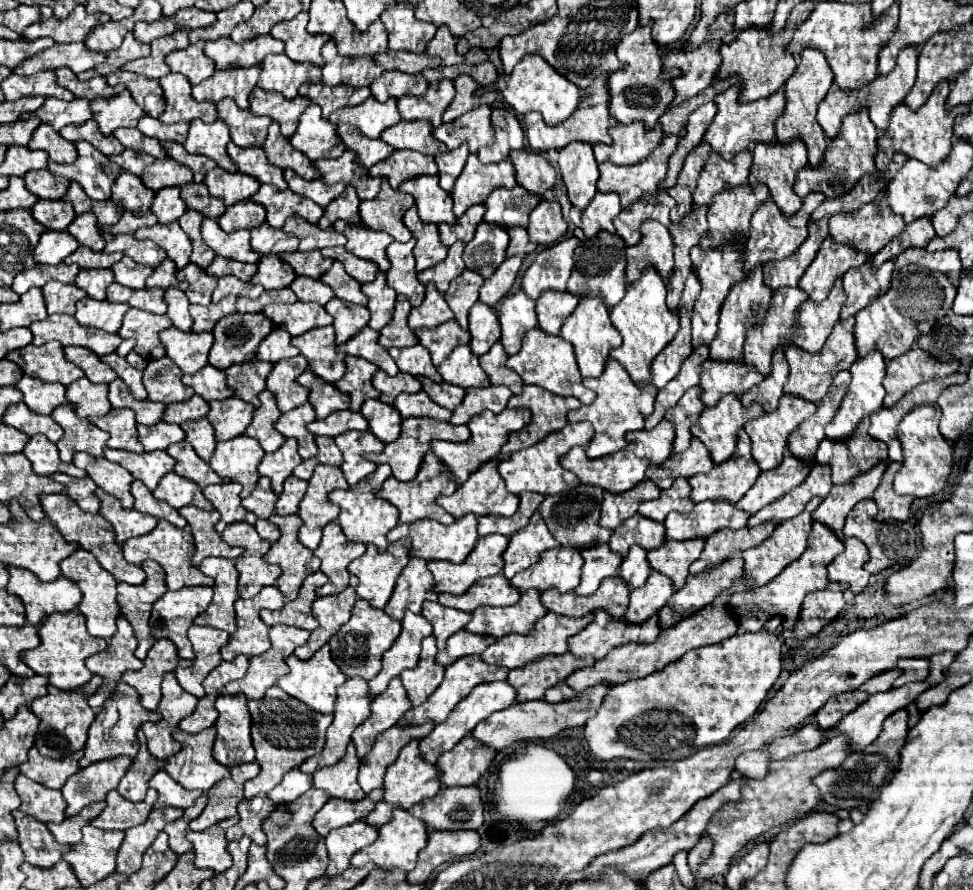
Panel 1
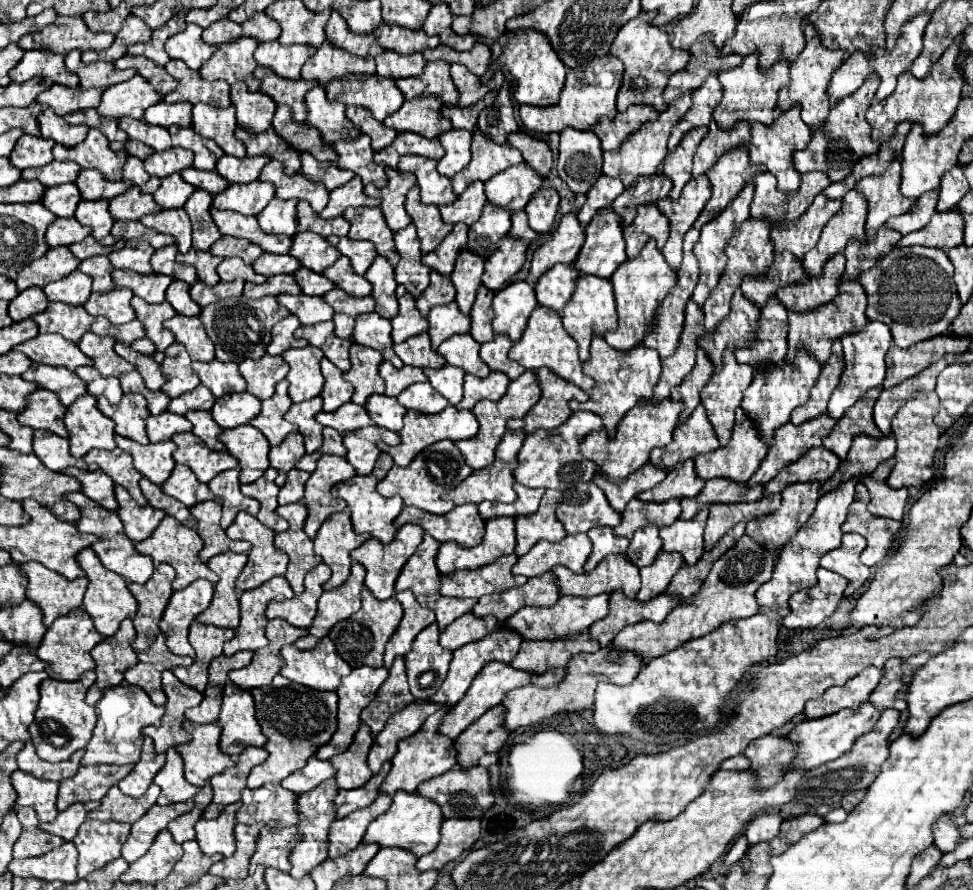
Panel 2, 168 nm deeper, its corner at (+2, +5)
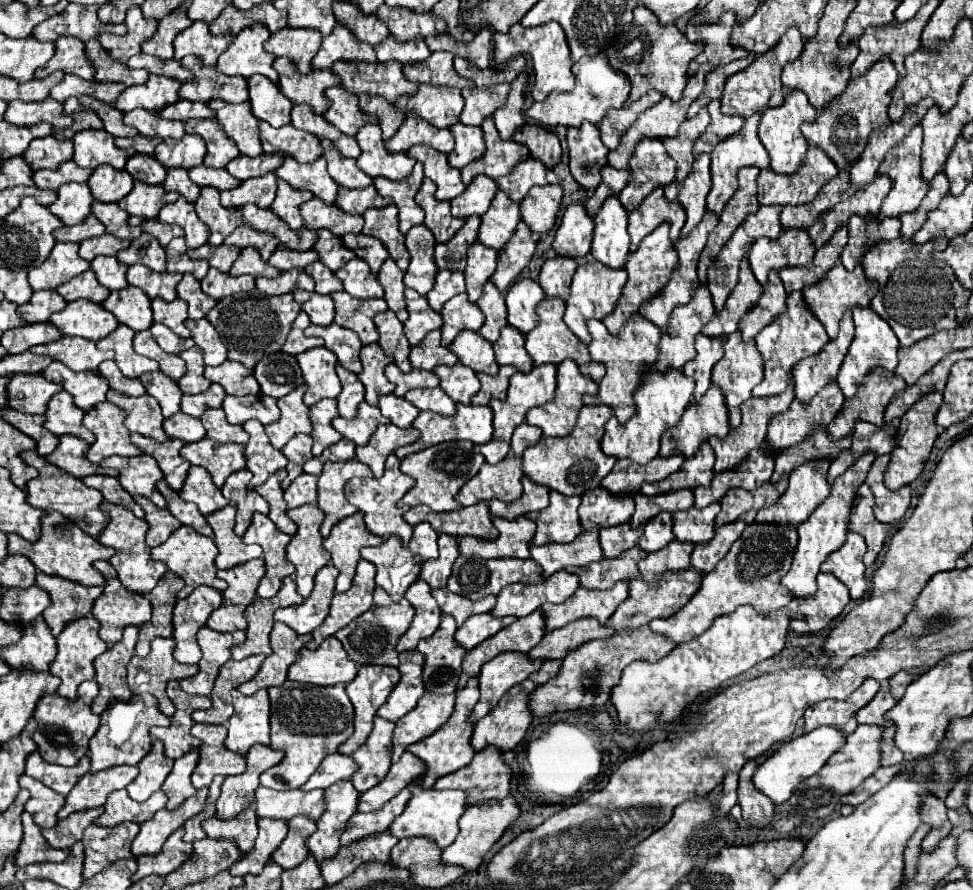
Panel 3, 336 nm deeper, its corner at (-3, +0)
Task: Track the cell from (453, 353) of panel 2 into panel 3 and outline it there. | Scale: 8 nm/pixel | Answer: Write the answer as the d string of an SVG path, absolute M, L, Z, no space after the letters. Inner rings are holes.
M461 331L449 347L461 361L461 365L471 367L475 373L497 375L499 365L493 357L493 347L475 331Z

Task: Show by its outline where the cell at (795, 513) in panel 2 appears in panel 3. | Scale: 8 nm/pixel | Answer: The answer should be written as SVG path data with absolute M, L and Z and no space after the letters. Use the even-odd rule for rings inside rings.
M821 459L821 461L813 461L813 463L805 463L801 467L797 467L793 471L793 477L789 477L789 487L785 491L785 495L781 495L781 499L767 509L761 509L757 513L757 523L777 523L783 527L799 527L827 497L829 497L829 485L827 485L827 469L829 469L829 461Z

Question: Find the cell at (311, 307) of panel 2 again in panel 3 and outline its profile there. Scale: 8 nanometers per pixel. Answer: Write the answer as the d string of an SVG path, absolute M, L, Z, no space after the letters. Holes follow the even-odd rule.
M297 289L293 293L293 297L301 305L301 309L309 315L311 323L315 323L315 325L331 325L333 323L335 307L333 307L333 299L329 295L319 295L315 291L307 293L307 291Z

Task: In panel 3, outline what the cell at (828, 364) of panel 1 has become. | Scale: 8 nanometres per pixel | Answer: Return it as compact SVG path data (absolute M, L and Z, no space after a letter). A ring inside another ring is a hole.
M839 261L835 263L835 267L817 285L805 287L805 291L803 291L805 305L821 321L821 325L825 327L829 339L835 339L837 337L839 323L841 323L845 311L855 309L855 307L867 307L871 303L871 299L873 299L875 293L877 293L877 283L865 279L865 273L863 273L863 267L861 265L857 265L855 271L847 271Z

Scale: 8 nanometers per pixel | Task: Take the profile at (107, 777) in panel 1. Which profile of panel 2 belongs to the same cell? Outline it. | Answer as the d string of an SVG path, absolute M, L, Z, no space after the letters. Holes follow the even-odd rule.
M80 766L76 776L60 782L58 792L58 810L66 810L70 804L76 802L88 802L88 800L102 800L102 796L108 792L110 786L118 784L122 778L130 774L134 766Z

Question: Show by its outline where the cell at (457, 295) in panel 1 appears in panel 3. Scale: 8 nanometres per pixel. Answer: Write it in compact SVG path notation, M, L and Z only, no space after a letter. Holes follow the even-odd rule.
M473 243L467 251L467 267L465 267L465 281L467 281L467 295L471 303L477 303L479 295L483 293L483 283L495 271L495 251L483 247L481 243Z

